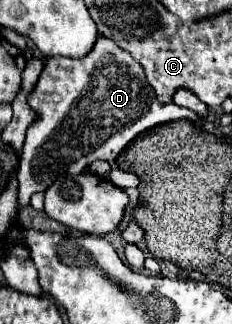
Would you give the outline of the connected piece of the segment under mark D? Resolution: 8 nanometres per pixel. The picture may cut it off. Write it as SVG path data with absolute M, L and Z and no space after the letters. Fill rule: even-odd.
M103 36L93 46L93 52L85 58L47 58L35 88L29 92L27 104L35 110L35 122L27 130L17 172L19 206L27 206L33 192L45 192L61 174L81 174L93 160L115 160L117 152L121 152L133 138L157 124L179 118L199 118L195 112L177 104L161 104L145 80L143 68L113 40Z

